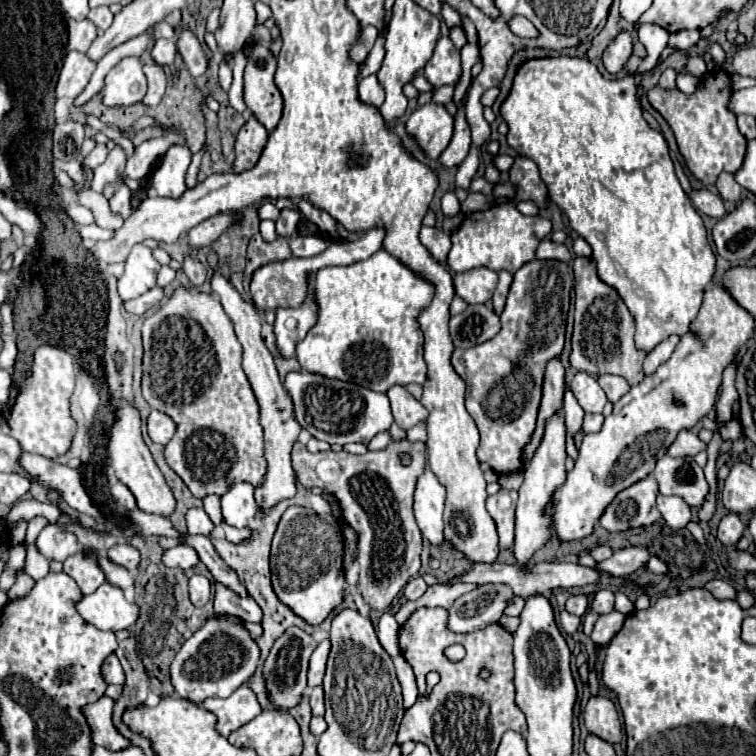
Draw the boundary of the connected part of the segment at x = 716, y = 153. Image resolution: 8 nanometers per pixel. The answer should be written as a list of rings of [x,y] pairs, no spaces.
[[[721,67],[705,73],[705,77],[697,85],[697,93],[693,93],[693,97],[681,93],[679,89],[663,89],[663,87],[653,87],[647,93],[649,103],[663,115],[663,119],[673,129],[679,151],[685,157],[689,171],[703,185],[715,183],[715,179],[721,171],[735,173],[741,167],[743,157],[745,157],[747,139],[739,133],[735,115],[727,109],[731,93],[733,93],[731,77]]]

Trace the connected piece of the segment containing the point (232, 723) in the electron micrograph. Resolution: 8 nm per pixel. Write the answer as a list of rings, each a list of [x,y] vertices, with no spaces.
[[[241,685],[227,699],[209,697],[203,701],[203,707],[217,715],[219,719],[217,731],[221,731],[221,735],[225,737],[229,737],[239,727],[247,725],[251,719],[255,719],[263,711],[263,707],[257,701],[257,695],[251,691],[249,685]]]

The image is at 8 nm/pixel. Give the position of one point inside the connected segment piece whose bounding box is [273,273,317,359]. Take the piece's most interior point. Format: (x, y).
(292, 323)

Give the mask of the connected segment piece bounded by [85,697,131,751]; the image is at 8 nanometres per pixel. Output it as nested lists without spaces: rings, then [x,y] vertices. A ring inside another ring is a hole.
[[[101,697],[97,703],[85,707],[85,717],[89,719],[89,727],[93,727],[95,745],[107,747],[109,751],[121,751],[131,745],[113,725],[113,705],[115,701],[109,697]]]

